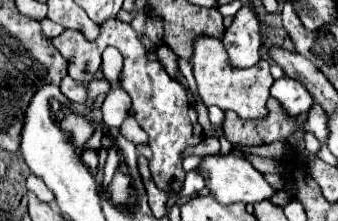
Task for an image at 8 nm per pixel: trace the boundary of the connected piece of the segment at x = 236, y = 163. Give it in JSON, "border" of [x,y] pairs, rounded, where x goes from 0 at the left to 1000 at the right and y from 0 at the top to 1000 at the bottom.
{"border":[[[612,697],[601,706],[595,742],[577,760],[601,814],[607,814],[607,851],[618,860],[618,878],[648,914],[648,923],[695,923],[695,914],[719,914],[719,923],[754,923],[766,905],[796,905],[802,878],[814,869],[778,805],[778,787],[766,769],[754,769],[731,724],[719,724],[713,706],[695,697]]]}

